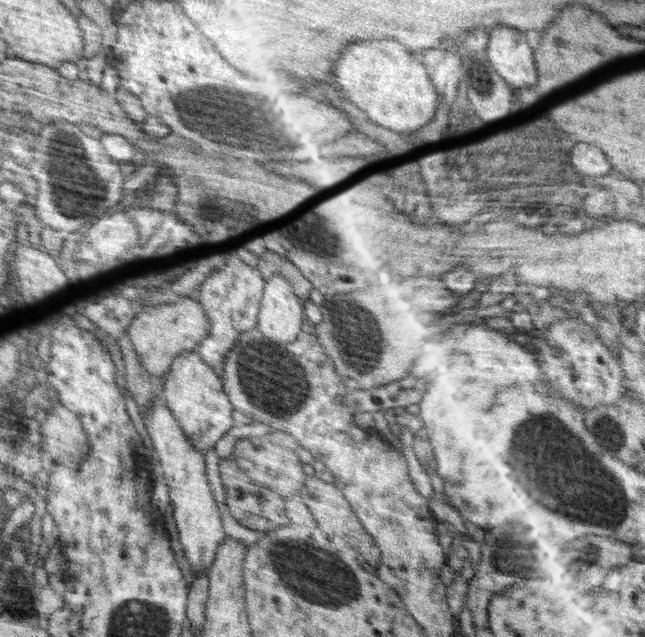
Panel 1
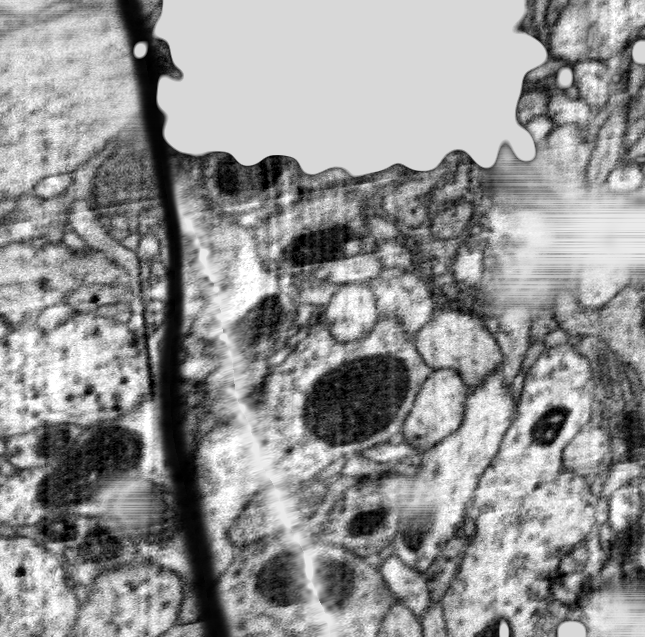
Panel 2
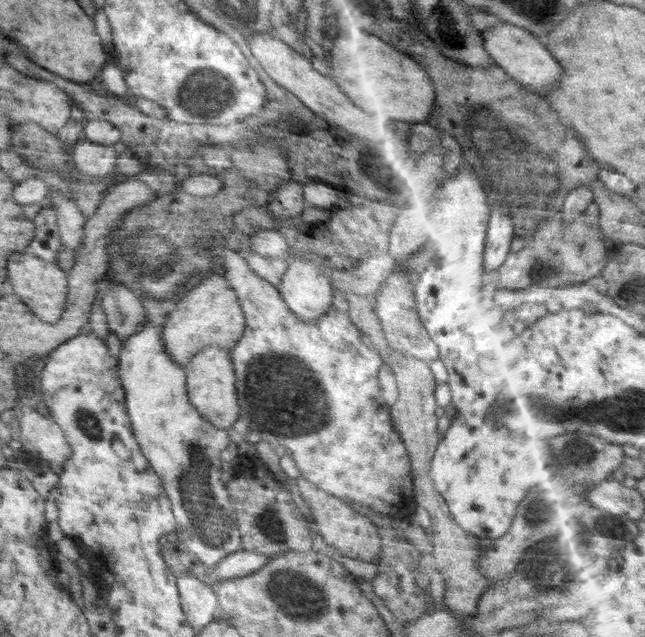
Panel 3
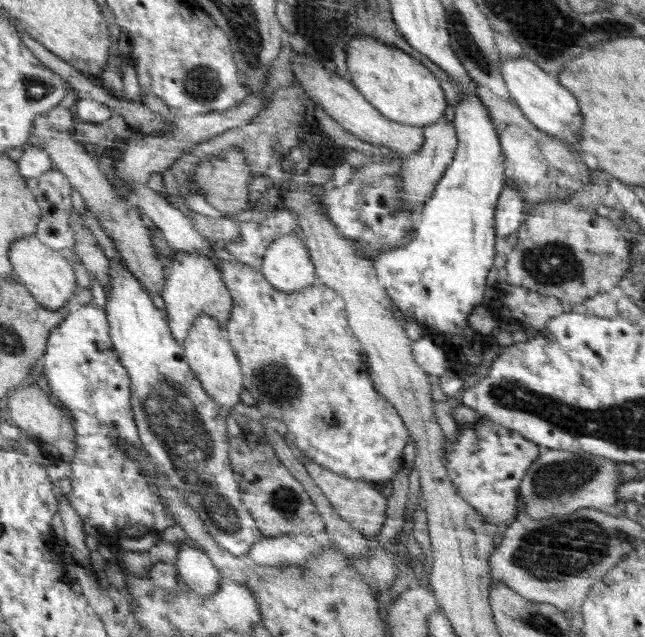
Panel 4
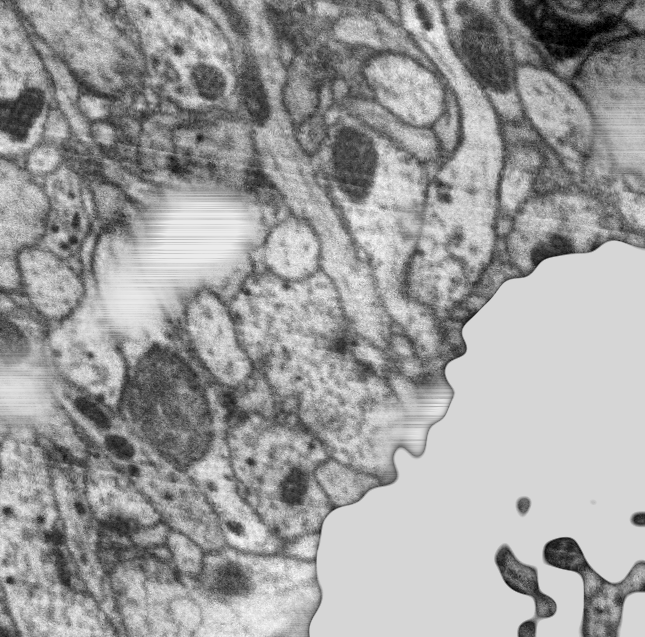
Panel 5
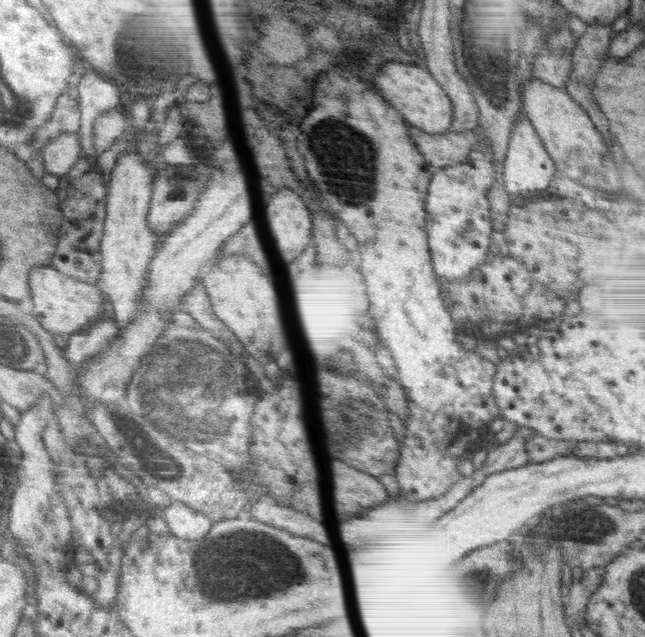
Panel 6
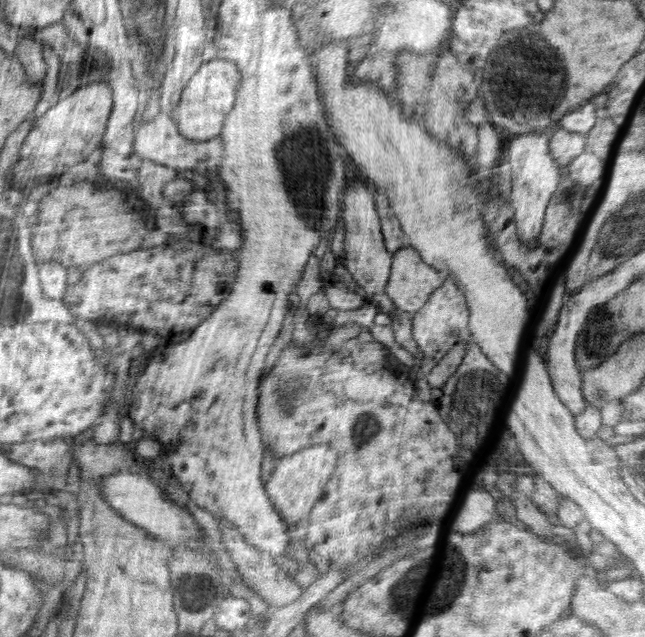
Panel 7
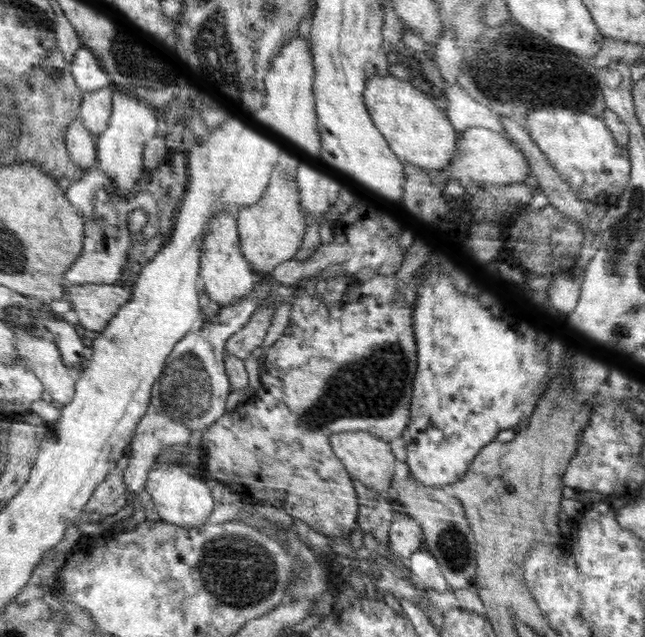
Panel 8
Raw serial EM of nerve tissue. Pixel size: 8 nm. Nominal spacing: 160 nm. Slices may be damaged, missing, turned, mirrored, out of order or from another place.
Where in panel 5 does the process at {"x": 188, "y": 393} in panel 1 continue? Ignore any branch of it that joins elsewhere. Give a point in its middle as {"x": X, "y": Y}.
{"x": 212, "y": 332}

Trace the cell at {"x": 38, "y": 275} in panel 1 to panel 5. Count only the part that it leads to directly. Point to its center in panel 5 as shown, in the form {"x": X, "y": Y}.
{"x": 56, "y": 292}

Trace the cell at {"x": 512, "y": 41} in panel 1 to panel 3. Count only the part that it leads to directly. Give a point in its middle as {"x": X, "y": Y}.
{"x": 515, "y": 49}

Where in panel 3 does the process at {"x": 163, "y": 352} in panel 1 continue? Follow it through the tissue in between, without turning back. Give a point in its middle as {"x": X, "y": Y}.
{"x": 207, "y": 316}

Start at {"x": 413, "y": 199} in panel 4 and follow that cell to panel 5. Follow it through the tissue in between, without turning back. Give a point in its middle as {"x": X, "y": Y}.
{"x": 449, "y": 128}

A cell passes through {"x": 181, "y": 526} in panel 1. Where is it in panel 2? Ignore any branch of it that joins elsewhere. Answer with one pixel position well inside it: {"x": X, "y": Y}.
{"x": 435, "y": 505}

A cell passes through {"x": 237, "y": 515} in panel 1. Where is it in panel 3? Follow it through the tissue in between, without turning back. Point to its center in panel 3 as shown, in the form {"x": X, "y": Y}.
{"x": 270, "y": 524}

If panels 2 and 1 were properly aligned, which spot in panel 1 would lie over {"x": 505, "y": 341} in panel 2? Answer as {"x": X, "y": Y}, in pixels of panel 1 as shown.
{"x": 130, "y": 302}

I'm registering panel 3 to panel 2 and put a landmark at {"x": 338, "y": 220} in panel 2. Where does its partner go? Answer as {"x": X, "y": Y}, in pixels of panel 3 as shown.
{"x": 311, "y": 214}

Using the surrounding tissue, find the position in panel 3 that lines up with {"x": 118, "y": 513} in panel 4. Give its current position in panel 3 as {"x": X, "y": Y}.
{"x": 115, "y": 522}

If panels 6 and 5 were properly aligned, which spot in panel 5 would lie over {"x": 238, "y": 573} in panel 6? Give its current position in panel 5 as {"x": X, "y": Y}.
{"x": 221, "y": 591}

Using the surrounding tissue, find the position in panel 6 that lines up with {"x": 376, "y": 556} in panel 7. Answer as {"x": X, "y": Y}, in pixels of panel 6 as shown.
{"x": 317, "y": 532}

